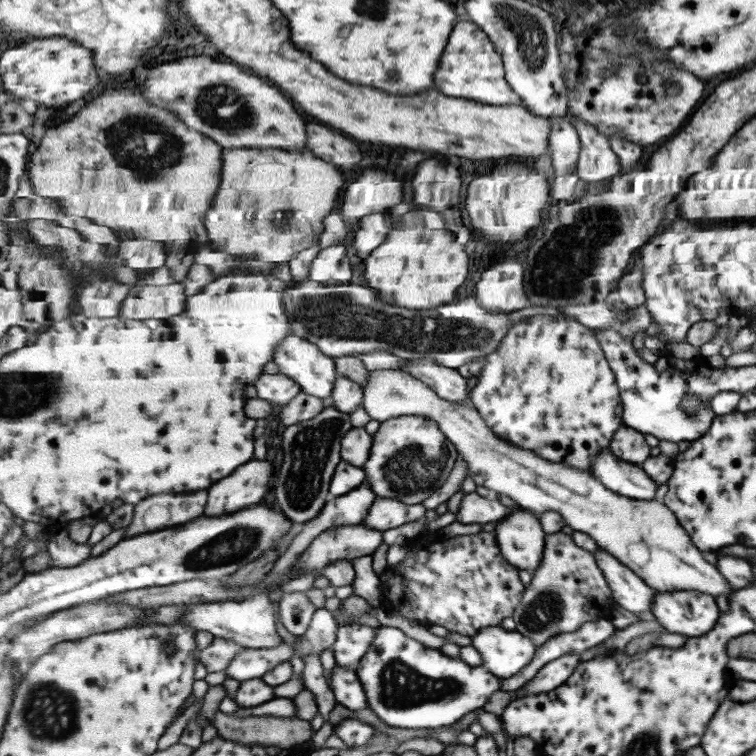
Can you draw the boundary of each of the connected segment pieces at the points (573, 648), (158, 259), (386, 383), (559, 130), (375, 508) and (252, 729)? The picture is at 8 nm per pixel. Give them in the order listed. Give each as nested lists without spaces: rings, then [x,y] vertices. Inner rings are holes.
[[[601,619],[599,621],[585,622],[575,632],[559,633],[554,638],[549,638],[537,650],[536,659],[529,664],[521,674],[507,678],[501,683],[501,691],[514,692],[527,684],[549,663],[565,656],[565,654],[584,654],[589,648],[599,646],[606,642],[617,632],[613,622]]]
[[[123,239],[116,258],[142,273],[153,272],[168,262],[169,248],[164,242],[145,239]]]
[[[403,369],[372,370],[367,379],[367,387],[364,388],[363,407],[371,418],[380,423],[403,415],[419,415],[436,420],[440,424],[441,431],[456,445],[463,459],[469,462],[473,480],[479,486],[489,489],[491,494],[504,494],[523,509],[528,509],[538,515],[547,511],[558,512],[572,530],[587,533],[595,540],[597,546],[615,555],[621,563],[635,571],[637,576],[640,576],[656,591],[699,591],[709,596],[721,595],[725,598],[733,595],[735,589],[725,580],[716,565],[711,565],[702,558],[701,550],[697,548],[692,541],[692,536],[689,536],[687,529],[680,523],[676,512],[673,512],[673,509],[664,502],[623,496],[607,488],[589,471],[547,460],[533,449],[519,447],[507,440],[502,440],[498,433],[489,427],[475,406],[445,400],[428,384],[425,384],[425,381],[419,380],[409,372]]]
[[[568,117],[552,119],[552,163],[558,175],[567,175],[577,169],[580,153],[582,152],[582,142],[573,126],[573,122]]]
[[[378,496],[369,509],[363,526],[384,532],[423,519],[425,512],[427,506],[423,503],[409,505],[400,500]]]
[[[220,711],[215,716],[213,727],[216,728],[217,735],[245,746],[257,744],[257,746],[276,746],[277,748],[290,749],[299,747],[305,742],[311,740],[314,732],[311,729],[311,722],[298,719],[297,717],[274,717],[271,715],[265,716],[250,716],[250,717],[233,717],[227,716]]]

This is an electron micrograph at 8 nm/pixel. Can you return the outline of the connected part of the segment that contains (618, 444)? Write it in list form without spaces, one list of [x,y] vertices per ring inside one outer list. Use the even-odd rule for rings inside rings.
[[[624,425],[616,432],[611,450],[621,460],[641,465],[651,456],[651,446],[647,443],[644,432],[629,425]]]

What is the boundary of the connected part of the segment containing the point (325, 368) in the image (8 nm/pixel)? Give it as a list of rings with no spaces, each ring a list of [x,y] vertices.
[[[291,332],[273,362],[279,373],[294,378],[306,393],[317,398],[332,396],[338,377],[335,359],[325,356],[313,342]]]

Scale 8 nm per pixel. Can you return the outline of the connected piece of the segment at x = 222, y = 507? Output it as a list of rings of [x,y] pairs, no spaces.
[[[251,460],[231,476],[215,483],[209,491],[207,516],[225,516],[259,504],[267,492],[273,466],[264,460]]]

